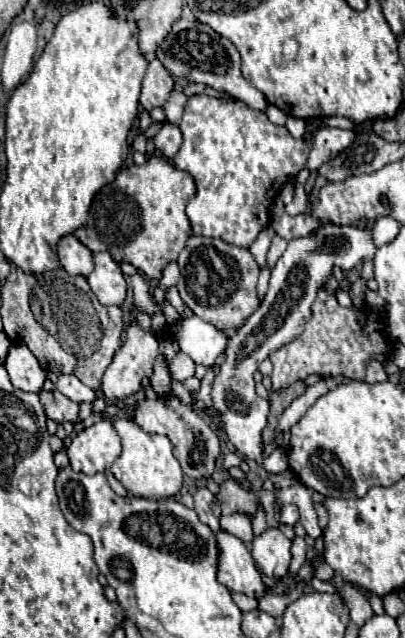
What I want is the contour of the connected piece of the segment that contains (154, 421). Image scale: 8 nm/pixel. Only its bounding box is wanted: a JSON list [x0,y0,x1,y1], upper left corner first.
[131,396,221,480]

